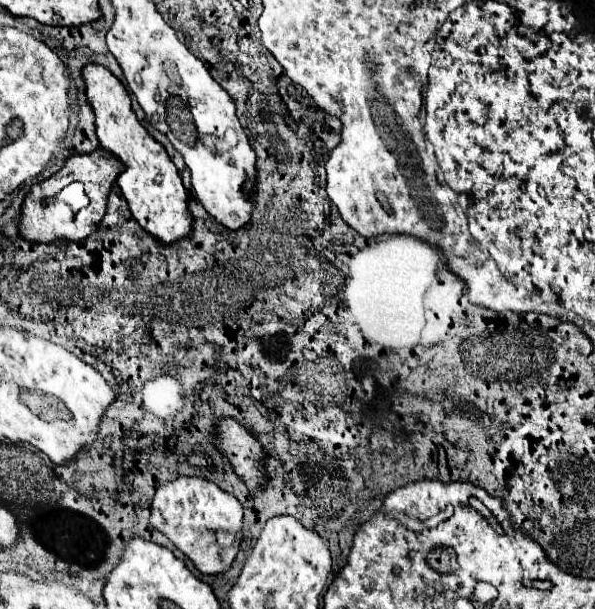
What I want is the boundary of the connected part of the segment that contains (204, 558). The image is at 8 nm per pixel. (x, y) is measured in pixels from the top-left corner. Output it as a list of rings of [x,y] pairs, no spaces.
[[[177,478],[173,482],[161,484],[151,504],[149,524],[165,534],[203,574],[223,574],[231,568],[239,546],[219,546],[217,532],[241,530],[243,508],[227,492],[223,492],[215,482],[205,478]]]

